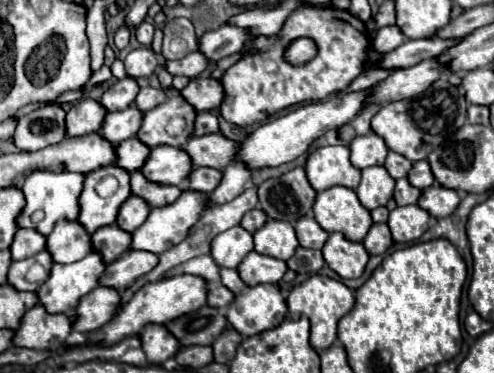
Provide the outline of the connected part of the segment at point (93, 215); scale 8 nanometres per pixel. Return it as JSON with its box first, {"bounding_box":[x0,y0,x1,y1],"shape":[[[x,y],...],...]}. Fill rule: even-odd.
{"bounding_box":[78,164,132,232],"shape":[[[112,164],[112,166],[104,166],[100,170],[94,170],[92,174],[86,176],[86,184],[84,184],[84,194],[80,196],[80,216],[78,220],[88,228],[88,232],[96,232],[98,228],[102,226],[108,226],[108,224],[114,224],[116,222],[116,216],[118,216],[118,210],[120,206],[126,202],[126,198],[132,194],[130,190],[130,178],[128,178],[128,170]],[[104,176],[116,176],[120,186],[118,190],[108,196],[108,198],[102,198],[96,194],[96,184],[104,178]]]}

